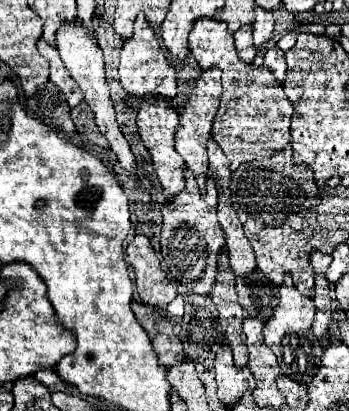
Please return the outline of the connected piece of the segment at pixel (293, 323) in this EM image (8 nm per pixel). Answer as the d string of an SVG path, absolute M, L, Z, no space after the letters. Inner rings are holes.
M287 274L281 288L279 288L279 304L277 304L273 316L265 322L263 336L265 336L265 344L275 352L283 374L287 374L291 380L297 380L303 384L309 384L309 380L313 378L313 372L317 372L317 368L321 366L319 360L321 360L323 348L311 332L313 316L315 316L315 308L313 308L311 298L305 298L293 286L291 276Z

